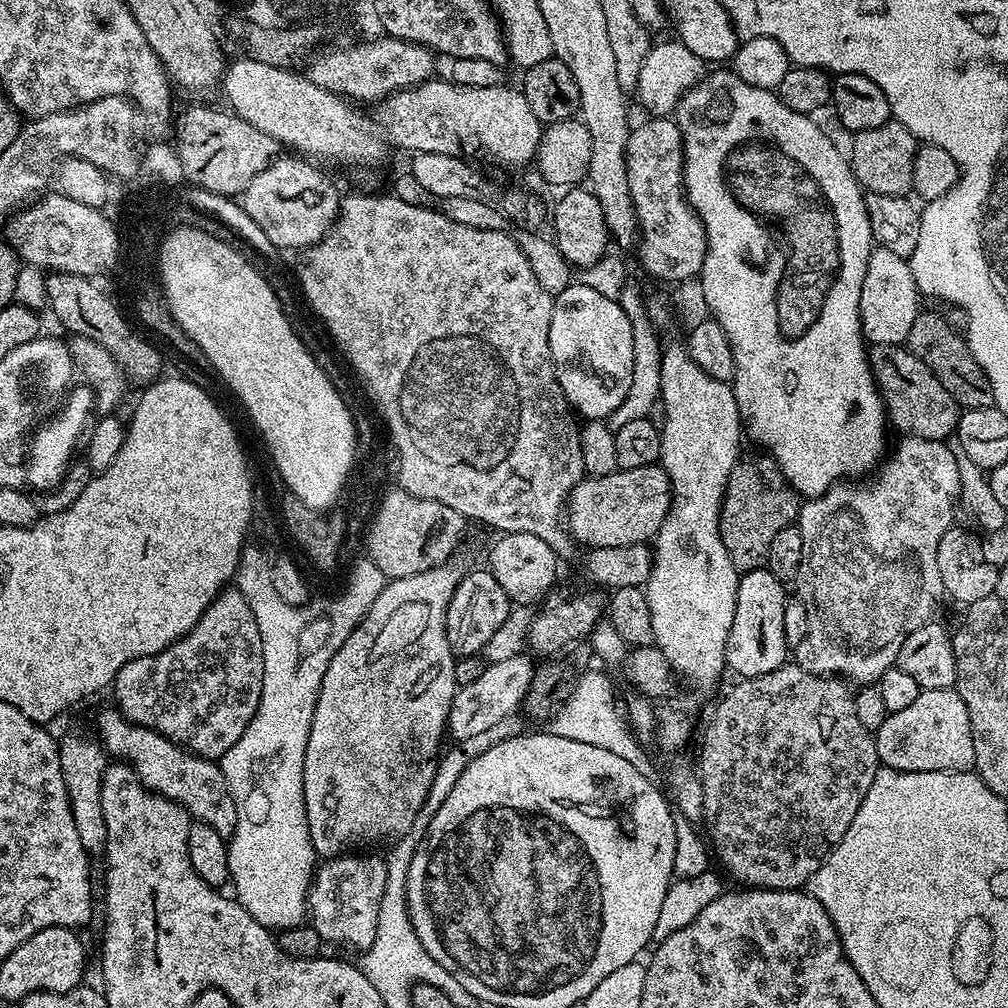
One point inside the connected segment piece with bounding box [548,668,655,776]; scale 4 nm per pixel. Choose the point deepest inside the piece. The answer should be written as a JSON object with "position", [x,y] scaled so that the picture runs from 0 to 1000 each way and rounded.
{"position":[585,708]}

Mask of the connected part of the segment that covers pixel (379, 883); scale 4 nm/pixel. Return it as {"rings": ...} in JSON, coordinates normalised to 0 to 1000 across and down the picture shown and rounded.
{"rings":[[[338,847],[322,852],[313,862],[306,883],[305,908],[310,921],[322,934],[330,933],[331,936],[342,937],[345,940],[362,942],[371,935],[376,897],[380,893],[385,874],[385,859],[380,852],[349,848],[353,847]]]}

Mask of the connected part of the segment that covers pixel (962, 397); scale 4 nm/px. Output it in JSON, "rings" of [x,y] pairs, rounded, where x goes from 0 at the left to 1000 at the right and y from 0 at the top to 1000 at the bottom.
{"rings":[[[917,308],[911,315],[907,315],[899,344],[911,355],[915,355],[919,363],[923,363],[923,371],[927,371],[927,375],[931,375],[931,379],[938,383],[939,389],[946,394],[953,406],[985,404],[982,379],[974,363],[970,363],[959,336],[953,330],[951,333],[931,311]]]}

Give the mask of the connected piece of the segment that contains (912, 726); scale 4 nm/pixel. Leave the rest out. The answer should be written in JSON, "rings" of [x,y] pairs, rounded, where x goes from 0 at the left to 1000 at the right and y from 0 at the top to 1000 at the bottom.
{"rings":[[[947,682],[914,685],[903,700],[882,706],[867,729],[874,759],[892,766],[958,766],[968,757],[962,708]]]}

